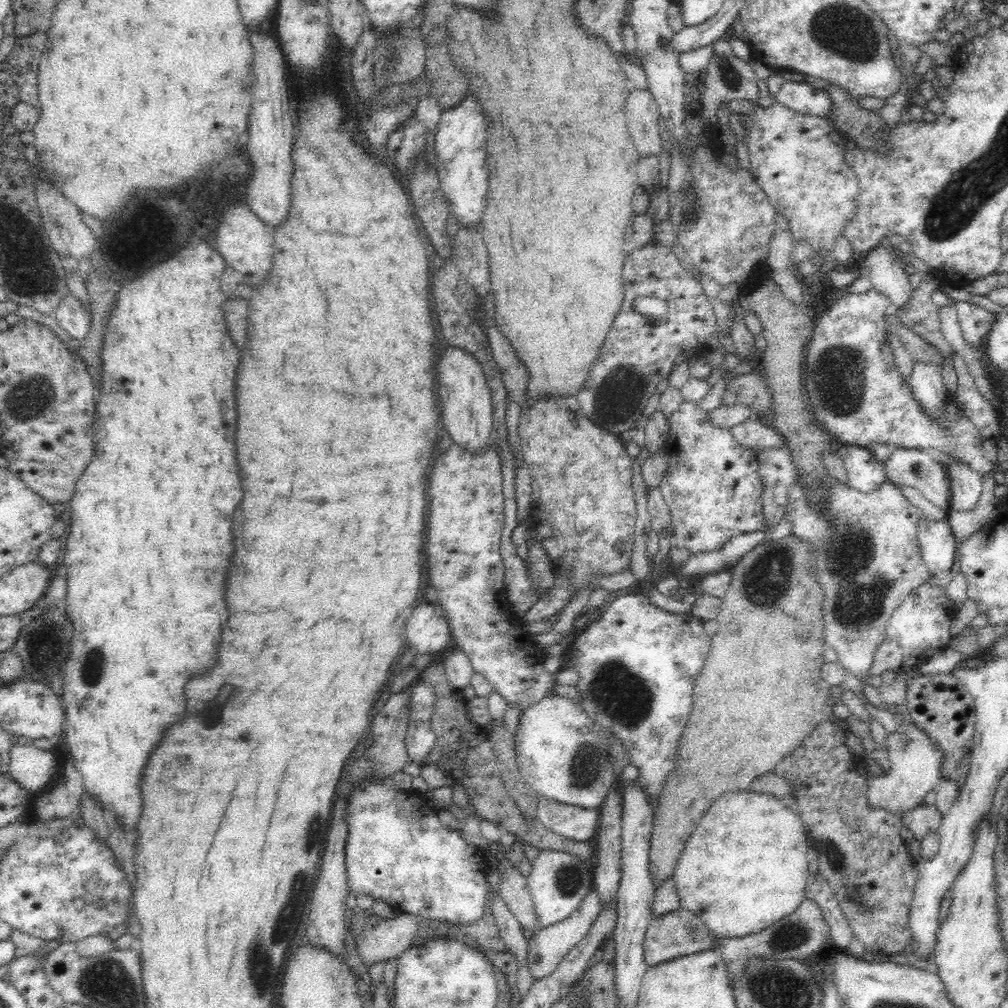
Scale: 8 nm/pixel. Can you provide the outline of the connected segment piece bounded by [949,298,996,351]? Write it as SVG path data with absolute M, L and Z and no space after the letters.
M949 298L949 304L957 310L961 331L966 342L978 351L976 346L982 346L982 340L984 340L986 332L996 321L995 314L991 314L978 304L967 301L951 300Z

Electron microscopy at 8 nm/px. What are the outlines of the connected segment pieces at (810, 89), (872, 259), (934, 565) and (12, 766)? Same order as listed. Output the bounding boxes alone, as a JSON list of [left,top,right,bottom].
[[774,81,832,117],[858,232,914,308],[917,516,957,576],[7,744,66,796]]

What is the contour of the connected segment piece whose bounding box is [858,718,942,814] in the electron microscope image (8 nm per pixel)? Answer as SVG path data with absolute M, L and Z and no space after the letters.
M910 719L898 724L896 732L887 735L886 746L887 756L892 762L891 767L884 778L870 774L866 766L860 764L858 772L868 776L868 805L872 808L883 808L896 814L896 812L906 812L920 806L930 790L937 789L940 783L940 760L942 751L932 745L928 735Z

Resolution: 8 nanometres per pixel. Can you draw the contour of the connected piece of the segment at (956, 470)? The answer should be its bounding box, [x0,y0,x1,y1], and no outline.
[940,454,982,510]

